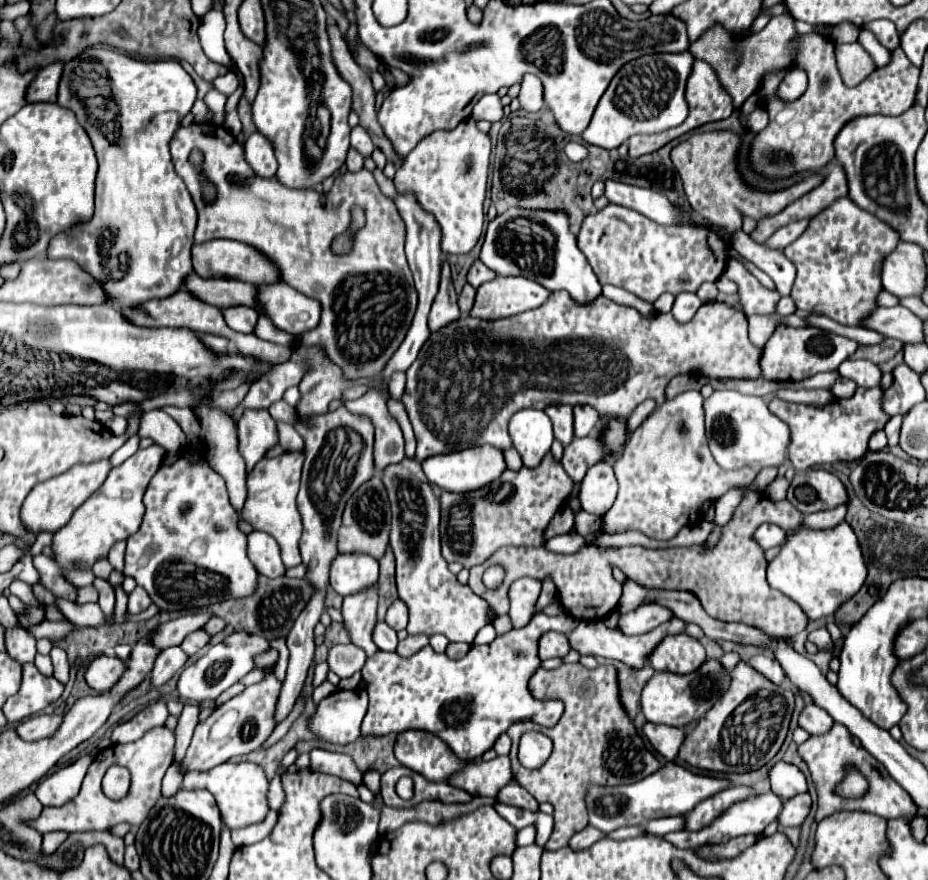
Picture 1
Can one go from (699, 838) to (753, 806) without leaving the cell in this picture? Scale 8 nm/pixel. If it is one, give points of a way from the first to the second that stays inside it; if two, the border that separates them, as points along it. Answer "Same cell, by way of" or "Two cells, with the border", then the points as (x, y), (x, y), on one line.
Same cell, by way of (725, 824)

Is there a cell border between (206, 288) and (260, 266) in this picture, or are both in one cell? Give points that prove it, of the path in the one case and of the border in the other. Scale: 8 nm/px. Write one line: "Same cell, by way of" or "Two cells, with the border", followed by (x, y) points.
Two cells, with the border (193, 272), (196, 273), (196, 275), (199, 275), (200, 277), (235, 279), (246, 283), (252, 283), (252, 285), (257, 286)

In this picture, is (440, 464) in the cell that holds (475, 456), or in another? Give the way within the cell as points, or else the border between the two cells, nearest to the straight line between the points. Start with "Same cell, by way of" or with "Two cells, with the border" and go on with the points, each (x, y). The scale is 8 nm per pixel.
Same cell, by way of (469, 463)

